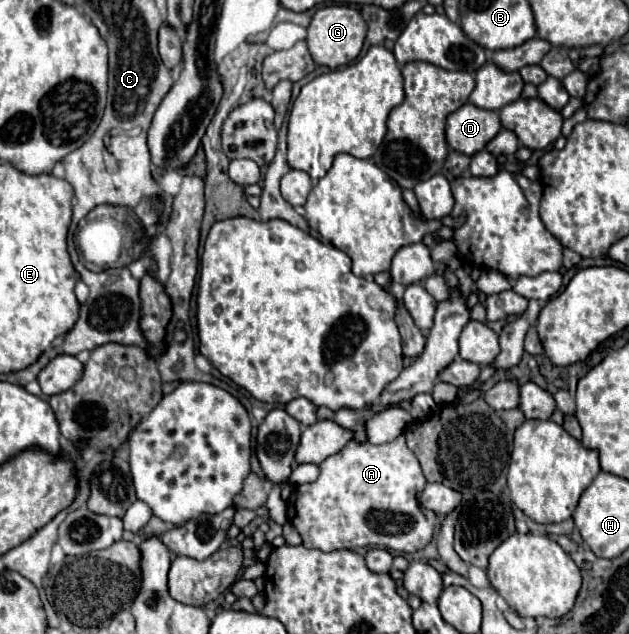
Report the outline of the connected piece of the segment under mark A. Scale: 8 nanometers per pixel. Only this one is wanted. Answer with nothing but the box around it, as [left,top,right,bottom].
[287,436,435,552]

